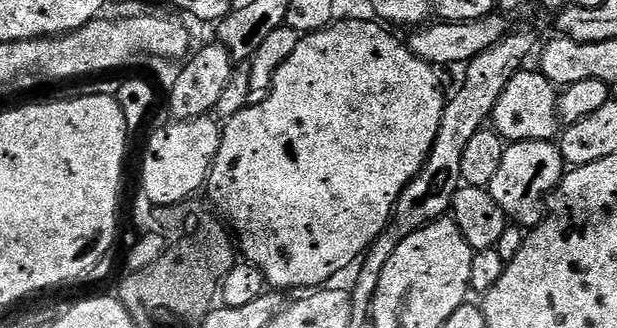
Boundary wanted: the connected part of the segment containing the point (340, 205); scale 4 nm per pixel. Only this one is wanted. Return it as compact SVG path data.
M350 18L347 22L335 20L322 30L301 35L292 56L288 56L288 60L280 64L272 80L270 95L262 102L244 107L236 116L225 119L222 126L222 143L216 152L216 160L204 187L205 193L210 193L209 205L225 219L229 229L236 235L241 257L258 266L267 283L279 291L322 288L329 283L326 282L329 278L336 277L350 265L353 267L380 236L394 211L400 192L404 192L416 172L420 172L428 152L432 152L436 132L440 132L440 116L444 116L448 94L447 91L442 91L442 82L438 79L439 71L430 63L417 58L403 39L401 42L396 35L389 34L386 31L389 29L381 21L373 21L365 22L362 18Z

